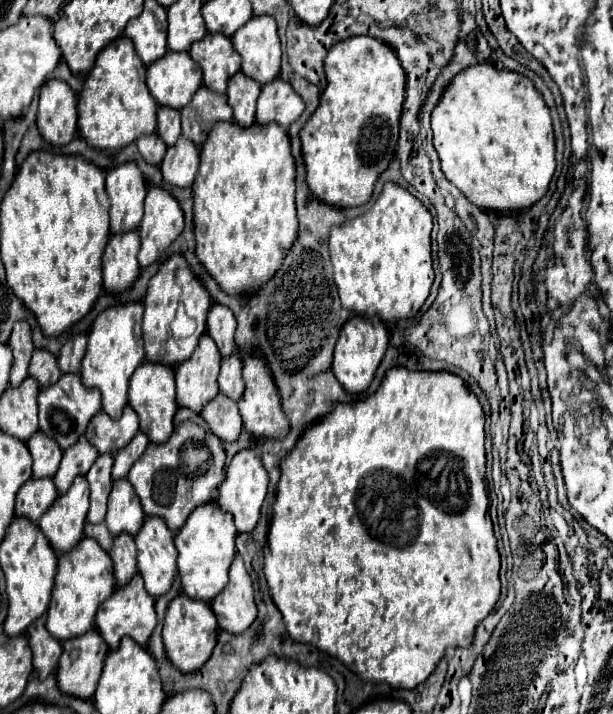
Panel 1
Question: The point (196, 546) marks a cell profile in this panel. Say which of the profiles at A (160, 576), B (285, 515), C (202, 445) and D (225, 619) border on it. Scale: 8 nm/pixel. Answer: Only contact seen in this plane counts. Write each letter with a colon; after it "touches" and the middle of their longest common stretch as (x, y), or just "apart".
A: touches (176, 555)
B: apart
C: touches (190, 514)
D: touches (227, 580)

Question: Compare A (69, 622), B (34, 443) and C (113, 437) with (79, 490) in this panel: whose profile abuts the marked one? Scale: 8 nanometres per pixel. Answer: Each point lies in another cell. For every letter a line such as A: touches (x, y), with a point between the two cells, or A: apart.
A: touches (73, 546)
B: apart
C: apart

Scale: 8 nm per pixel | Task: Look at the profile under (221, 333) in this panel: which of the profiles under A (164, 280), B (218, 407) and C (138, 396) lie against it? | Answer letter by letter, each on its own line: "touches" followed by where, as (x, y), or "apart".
A: touches (206, 317)
B: apart
C: apart

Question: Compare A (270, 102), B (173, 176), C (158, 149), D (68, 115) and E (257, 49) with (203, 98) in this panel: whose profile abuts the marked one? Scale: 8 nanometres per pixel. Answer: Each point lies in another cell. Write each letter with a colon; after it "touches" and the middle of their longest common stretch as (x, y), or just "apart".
A: apart
B: touches (190, 140)
C: apart
D: apart
E: apart

